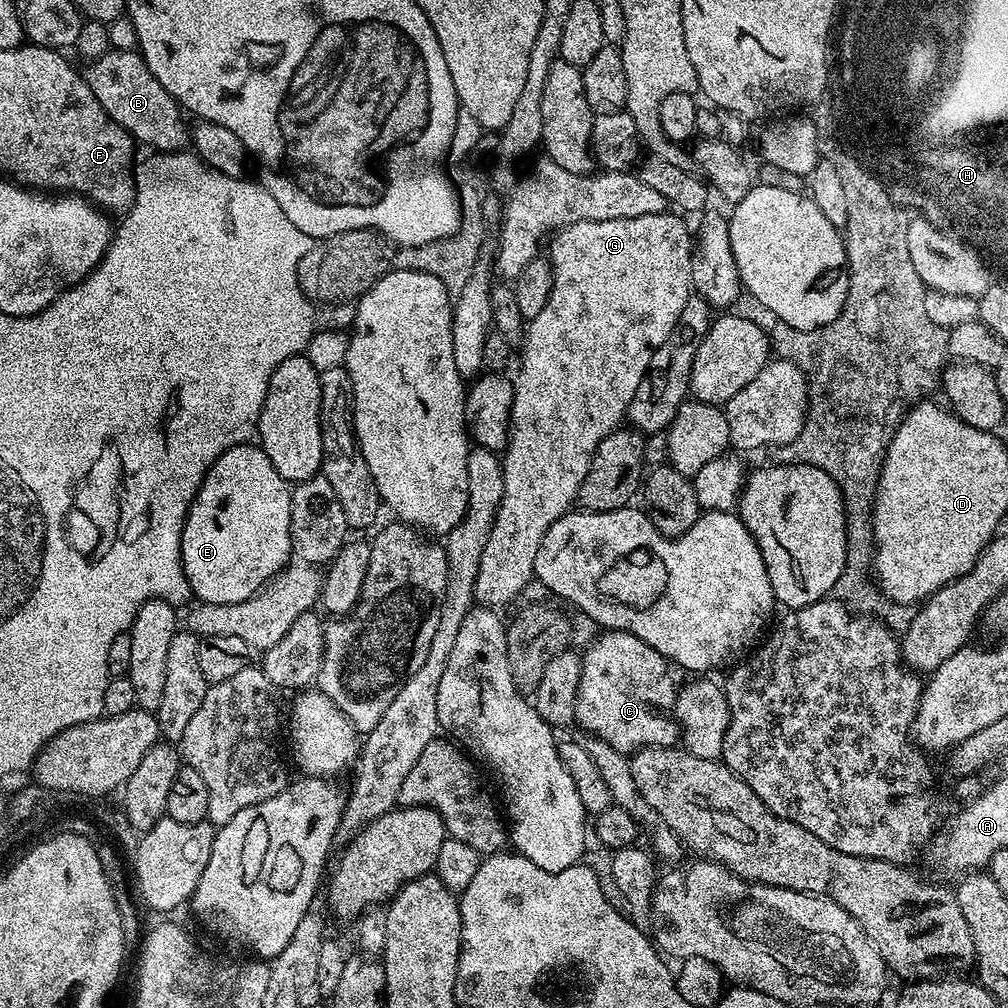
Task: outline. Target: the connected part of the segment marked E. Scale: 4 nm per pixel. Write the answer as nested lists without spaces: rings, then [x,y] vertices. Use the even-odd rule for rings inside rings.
[[[255,443],[235,444],[233,448],[223,452],[210,466],[210,470],[206,475],[204,475],[202,486],[198,490],[196,497],[192,499],[192,505],[188,508],[188,517],[184,520],[182,542],[180,543],[180,557],[182,558],[182,566],[184,567],[188,584],[192,587],[192,596],[197,601],[205,604],[229,604],[230,602],[242,602],[246,598],[253,596],[259,588],[263,588],[276,573],[285,568],[292,556],[291,513],[292,488],[289,481],[284,480],[282,474],[278,474],[278,470],[274,470],[274,462],[270,462],[270,458],[266,458],[263,448]]]

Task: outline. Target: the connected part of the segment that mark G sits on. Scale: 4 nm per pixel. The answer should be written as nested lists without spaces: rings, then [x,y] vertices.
[[[665,210],[656,214],[646,214],[638,218],[622,218],[621,220],[583,220],[577,224],[569,224],[567,228],[561,228],[551,237],[552,256],[552,293],[546,302],[546,310],[538,314],[527,325],[522,341],[524,348],[524,365],[520,373],[514,376],[512,389],[512,426],[508,438],[508,446],[502,453],[504,466],[504,489],[502,490],[502,502],[496,515],[494,526],[490,530],[490,538],[486,542],[486,550],[482,550],[482,562],[480,573],[476,579],[476,593],[474,600],[477,605],[493,610],[503,609],[503,604],[508,604],[528,583],[532,580],[532,571],[536,568],[536,559],[540,556],[540,547],[544,544],[544,535],[551,533],[560,516],[566,515],[577,503],[580,495],[580,487],[590,470],[592,456],[598,450],[598,442],[606,438],[615,428],[625,423],[628,407],[642,382],[642,378],[648,372],[650,358],[654,358],[654,350],[670,338],[670,334],[680,322],[682,306],[686,306],[689,296],[693,295],[692,286],[692,249],[694,236],[680,220],[679,215]]]

